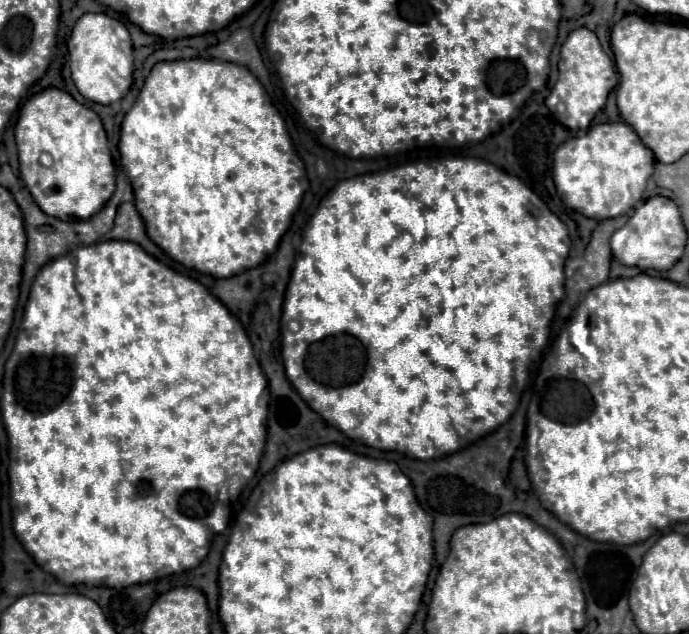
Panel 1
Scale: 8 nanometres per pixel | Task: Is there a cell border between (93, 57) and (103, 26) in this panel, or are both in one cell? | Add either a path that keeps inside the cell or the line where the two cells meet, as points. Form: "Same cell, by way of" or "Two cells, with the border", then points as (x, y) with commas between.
Same cell, by way of (101, 42)

